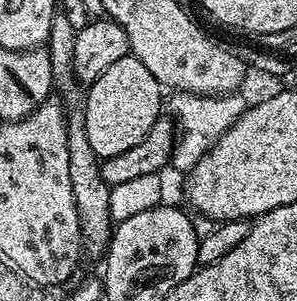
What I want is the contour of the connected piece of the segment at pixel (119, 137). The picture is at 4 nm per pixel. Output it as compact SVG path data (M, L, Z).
M129 53L121 57L121 61L113 61L113 65L98 75L85 91L85 133L89 133L93 153L104 160L125 153L125 149L133 149L133 145L137 145L137 141L141 141L161 118L162 111L159 110L165 107L163 94L164 88L135 55Z

